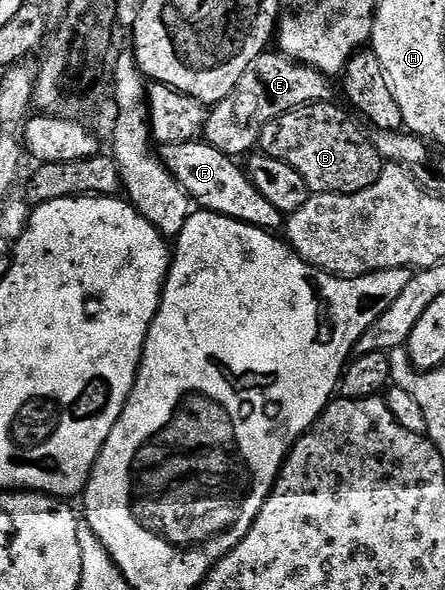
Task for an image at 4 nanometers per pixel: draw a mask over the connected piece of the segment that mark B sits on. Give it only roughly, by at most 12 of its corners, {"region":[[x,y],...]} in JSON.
{"region":[[333,102],[267,122],[260,151],[313,194],[367,190],[383,161]]}

